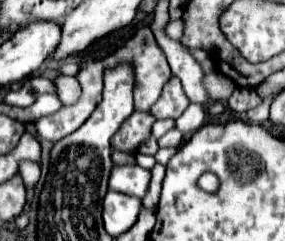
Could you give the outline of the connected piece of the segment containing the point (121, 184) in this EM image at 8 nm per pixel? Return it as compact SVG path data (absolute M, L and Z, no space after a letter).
M114 165L110 175L110 189L142 199L150 183L150 171L140 165Z

